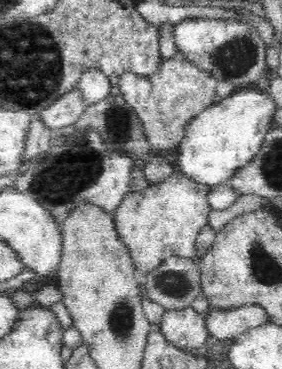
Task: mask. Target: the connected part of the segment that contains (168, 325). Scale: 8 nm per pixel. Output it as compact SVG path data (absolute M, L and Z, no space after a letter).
M191 306L166 309L159 322L160 334L178 350L202 349L207 336L203 317Z

